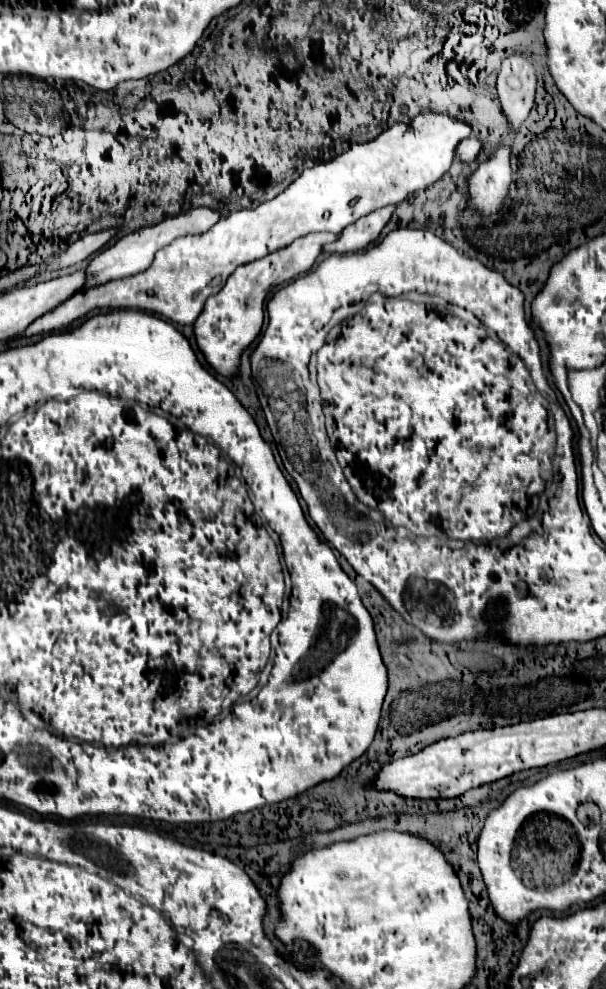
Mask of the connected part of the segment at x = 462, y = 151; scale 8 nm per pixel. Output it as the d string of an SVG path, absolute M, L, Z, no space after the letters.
M466 138L458 144L456 148L456 158L460 162L474 162L478 158L478 152L480 152L482 144L476 140L476 138Z

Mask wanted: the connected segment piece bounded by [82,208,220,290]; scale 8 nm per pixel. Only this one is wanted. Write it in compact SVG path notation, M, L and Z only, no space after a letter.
M194 208L194 210L188 210L188 212L180 214L180 216L168 218L164 222L156 224L156 226L140 228L140 230L136 230L132 234L126 234L116 244L108 246L104 252L100 252L98 256L92 258L92 262L86 268L86 282L84 282L84 288L82 290L88 290L88 288L94 288L94 286L106 284L110 280L118 280L118 278L126 278L126 276L134 276L138 272L144 272L152 264L154 254L160 248L164 248L166 244L170 244L172 240L176 240L180 236L186 236L186 234L202 234L206 230L210 230L218 220L220 220L220 212L210 210L210 208Z

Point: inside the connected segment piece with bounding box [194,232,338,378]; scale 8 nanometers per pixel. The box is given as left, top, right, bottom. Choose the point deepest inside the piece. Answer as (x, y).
(230, 320)

